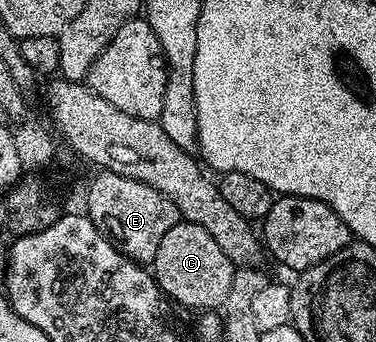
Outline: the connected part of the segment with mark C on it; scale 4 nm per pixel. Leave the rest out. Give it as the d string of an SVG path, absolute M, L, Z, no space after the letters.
M181 220L167 231L151 264L162 294L168 300L171 298L183 307L198 311L215 311L224 306L236 268L211 233L189 220Z

